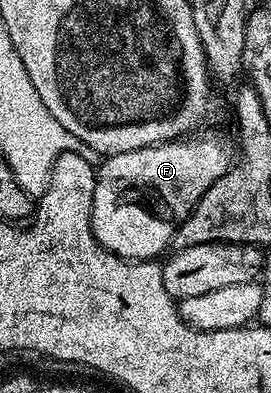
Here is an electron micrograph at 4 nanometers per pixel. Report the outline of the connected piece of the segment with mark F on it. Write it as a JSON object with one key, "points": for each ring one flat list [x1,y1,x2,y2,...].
{"points":[[201,135,174,139,172,143,160,143,158,147,131,149,131,153,119,153,108,156,102,167,96,168,95,201,91,209,91,229,111,253,124,259,156,260,157,254,172,244,179,225,195,209,199,197,228,173,231,166,231,155,225,143,217,135]]}

